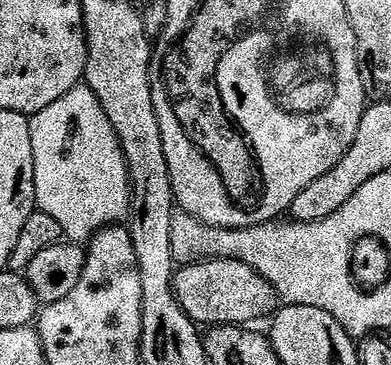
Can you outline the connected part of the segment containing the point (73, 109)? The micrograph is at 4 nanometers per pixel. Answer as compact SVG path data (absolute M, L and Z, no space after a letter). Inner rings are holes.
M87 84L75 85L58 103L50 103L50 107L31 114L30 143L34 151L34 187L39 212L52 216L69 242L87 243L101 229L115 226L129 216L130 186L124 152L106 111L102 111Z

